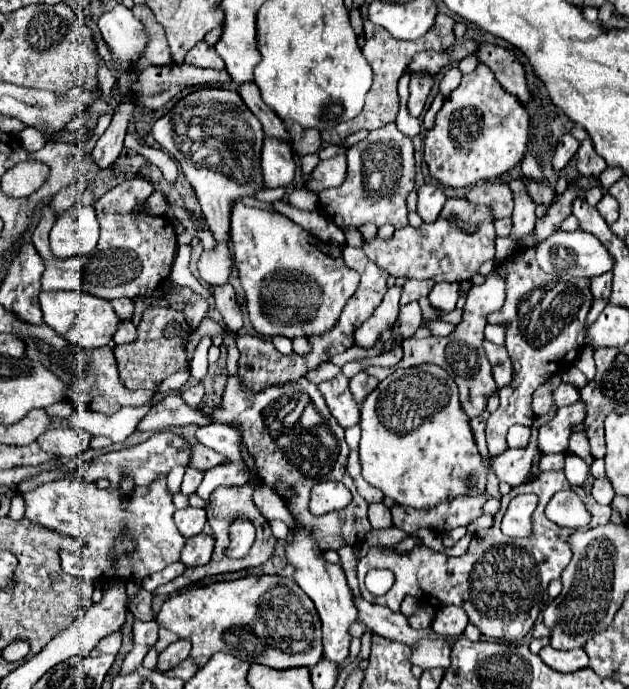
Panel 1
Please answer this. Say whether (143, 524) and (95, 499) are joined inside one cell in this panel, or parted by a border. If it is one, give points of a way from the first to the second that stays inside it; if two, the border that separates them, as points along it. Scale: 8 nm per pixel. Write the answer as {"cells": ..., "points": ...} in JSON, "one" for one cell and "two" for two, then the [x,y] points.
{"cells":"one","points":[[124,514]]}

